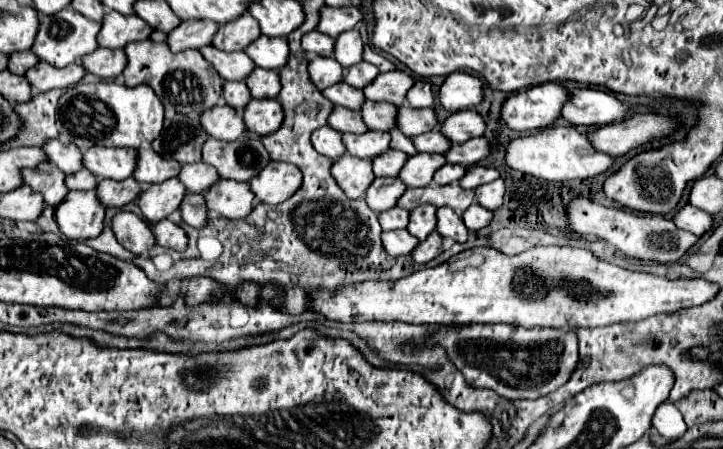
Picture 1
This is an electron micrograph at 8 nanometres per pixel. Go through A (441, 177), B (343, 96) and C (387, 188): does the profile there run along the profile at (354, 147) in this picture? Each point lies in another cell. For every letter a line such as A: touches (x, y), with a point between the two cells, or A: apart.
A: apart
B: apart
C: apart

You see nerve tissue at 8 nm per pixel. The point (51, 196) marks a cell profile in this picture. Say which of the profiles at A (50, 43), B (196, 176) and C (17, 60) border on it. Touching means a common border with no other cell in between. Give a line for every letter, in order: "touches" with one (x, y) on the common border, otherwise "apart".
A: apart
B: apart
C: apart

